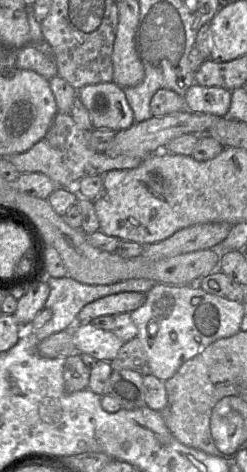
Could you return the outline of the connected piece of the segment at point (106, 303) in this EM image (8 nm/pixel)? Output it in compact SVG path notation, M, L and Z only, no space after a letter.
M120 292L99 298L85 305L77 316L77 324L89 324L100 316L117 316L131 313L141 307L146 294L140 292Z

